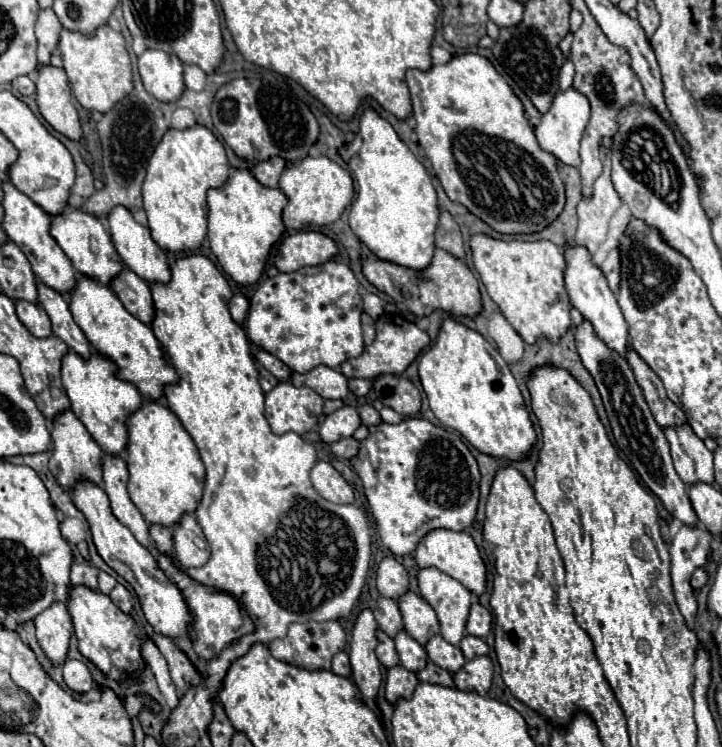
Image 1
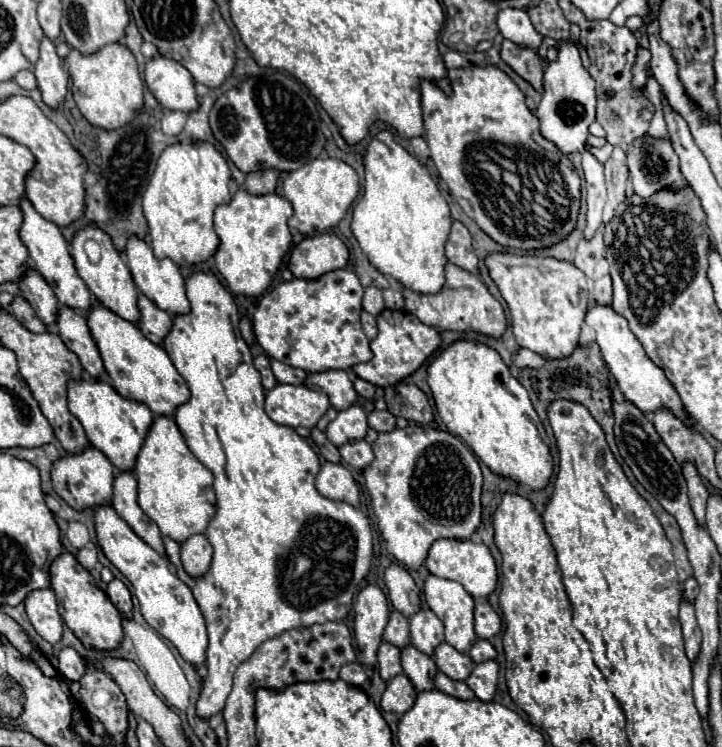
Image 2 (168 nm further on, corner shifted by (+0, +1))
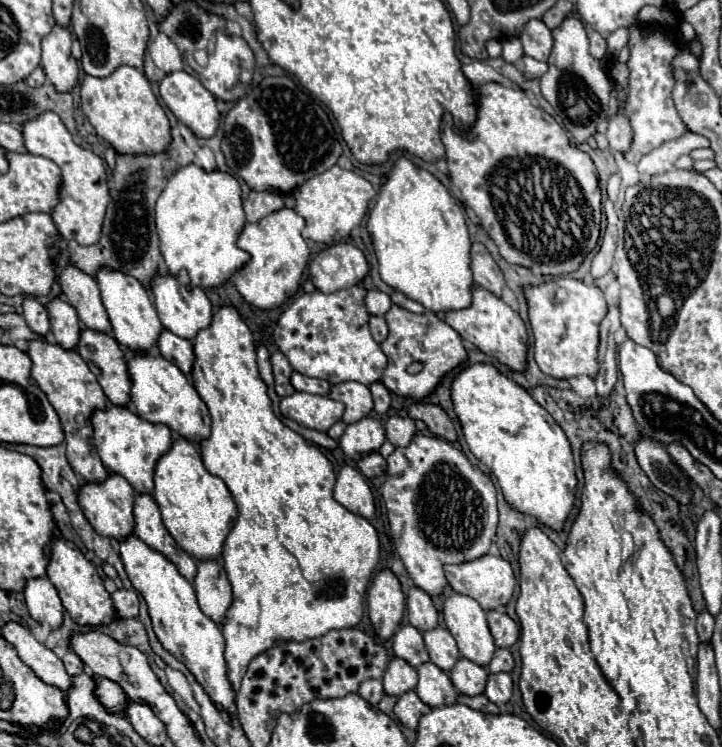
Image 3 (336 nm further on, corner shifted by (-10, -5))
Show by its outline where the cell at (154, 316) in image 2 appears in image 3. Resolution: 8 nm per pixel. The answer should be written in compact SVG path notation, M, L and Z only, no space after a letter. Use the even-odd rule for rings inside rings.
M164 330L158 340L158 350L168 362L176 364L186 376L190 376L192 362L194 362L194 350L192 350L190 340L184 340L184 338L172 334L170 330Z

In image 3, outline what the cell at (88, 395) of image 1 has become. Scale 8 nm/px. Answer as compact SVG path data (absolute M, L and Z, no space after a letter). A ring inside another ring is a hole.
M108 406L108 410L98 410L92 414L94 444L102 464L110 474L124 476L138 494L152 494L154 490L154 466L162 454L172 446L172 432L164 424L150 424L138 418L124 406Z

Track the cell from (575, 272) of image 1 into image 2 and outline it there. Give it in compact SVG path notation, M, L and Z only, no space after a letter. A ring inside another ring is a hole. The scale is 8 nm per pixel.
M594 302L586 310L586 324L596 330L596 342L600 346L600 350L602 350L604 362L610 366L610 370L612 370L616 382L618 382L618 388L620 388L620 392L624 394L626 400L630 400L632 404L636 404L642 412L654 412L654 410L658 410L662 406L670 408L686 424L692 424L690 418L688 418L688 414L684 412L684 406L682 406L676 390L666 380L664 372L646 356L642 344L630 332L628 320L624 320L624 316L620 316L618 312L614 312L614 308L610 304L598 304L598 302Z

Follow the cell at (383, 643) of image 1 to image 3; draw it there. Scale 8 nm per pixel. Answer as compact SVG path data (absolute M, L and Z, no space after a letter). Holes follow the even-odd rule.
M392 658L384 676L382 676L384 692L388 696L406 694L406 692L416 688L416 682L418 682L416 670L408 662L402 662L402 658Z

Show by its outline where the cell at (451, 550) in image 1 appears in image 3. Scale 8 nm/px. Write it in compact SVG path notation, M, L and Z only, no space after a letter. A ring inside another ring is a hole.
M486 554L472 562L450 564L450 566L444 566L444 572L446 572L446 578L448 578L450 586L454 588L454 592L474 598L486 612L496 610L498 606L506 606L514 594L516 578L514 578L512 566L510 566L510 562L506 562L504 558L498 558L498 556Z

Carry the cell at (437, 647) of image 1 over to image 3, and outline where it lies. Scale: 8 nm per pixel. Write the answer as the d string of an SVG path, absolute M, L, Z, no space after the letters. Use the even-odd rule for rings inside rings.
M460 658L456 662L456 666L450 670L450 680L452 684L456 686L456 690L460 694L466 694L466 696L478 696L484 692L486 688L486 680L484 678L488 676L488 670L484 674L484 668L466 660L466 658Z

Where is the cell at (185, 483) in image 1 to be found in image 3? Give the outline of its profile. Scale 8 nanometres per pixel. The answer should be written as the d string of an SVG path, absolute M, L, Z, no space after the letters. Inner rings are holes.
M176 438L170 452L166 452L156 464L154 484L152 496L158 502L164 526L178 546L196 560L216 560L222 554L224 540L238 518L238 508L226 484L204 468L198 446L184 438Z

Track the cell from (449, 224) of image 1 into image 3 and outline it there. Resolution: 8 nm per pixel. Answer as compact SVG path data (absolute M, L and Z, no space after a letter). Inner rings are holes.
M478 242L472 244L472 272L474 272L474 282L496 296L500 296L500 292L506 288L502 270L498 268L490 252Z

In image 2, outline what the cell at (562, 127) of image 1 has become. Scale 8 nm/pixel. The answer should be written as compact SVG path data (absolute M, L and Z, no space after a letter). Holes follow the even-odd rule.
M562 42L558 50L558 60L548 64L544 72L544 94L538 104L536 118L540 122L540 134L554 142L562 154L582 152L586 138L590 136L588 126L594 122L596 114L596 94L594 80L584 72L580 54L574 42Z

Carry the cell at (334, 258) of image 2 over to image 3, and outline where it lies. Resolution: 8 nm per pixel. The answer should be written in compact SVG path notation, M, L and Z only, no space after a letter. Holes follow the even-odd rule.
M334 244L310 262L310 280L320 292L338 292L356 286L368 274L368 262L362 250L352 244Z

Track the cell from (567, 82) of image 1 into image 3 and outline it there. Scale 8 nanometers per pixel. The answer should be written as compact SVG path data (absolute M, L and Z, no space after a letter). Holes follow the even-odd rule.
M530 20L524 28L524 32L520 34L522 46L524 46L524 54L546 62L552 50L552 32L550 28L542 22L542 20Z

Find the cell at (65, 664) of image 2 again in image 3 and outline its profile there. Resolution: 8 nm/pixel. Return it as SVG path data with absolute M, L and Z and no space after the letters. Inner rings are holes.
M72 650L66 652L66 656L62 658L62 662L64 662L66 672L68 672L70 676L78 676L78 674L84 672L84 664L82 664L82 660L80 660Z

